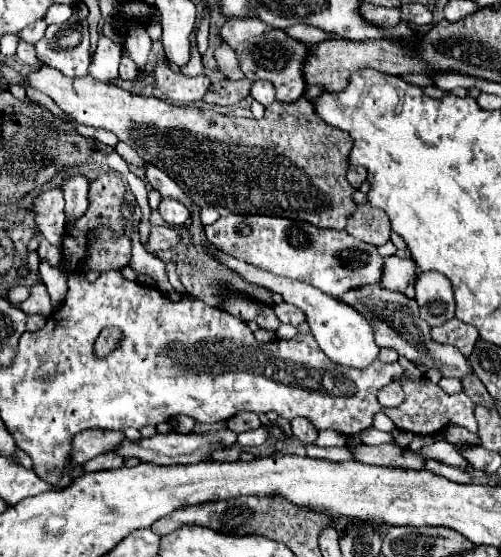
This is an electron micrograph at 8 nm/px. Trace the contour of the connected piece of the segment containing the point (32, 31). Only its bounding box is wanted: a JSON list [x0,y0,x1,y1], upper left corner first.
[19,20,47,44]

